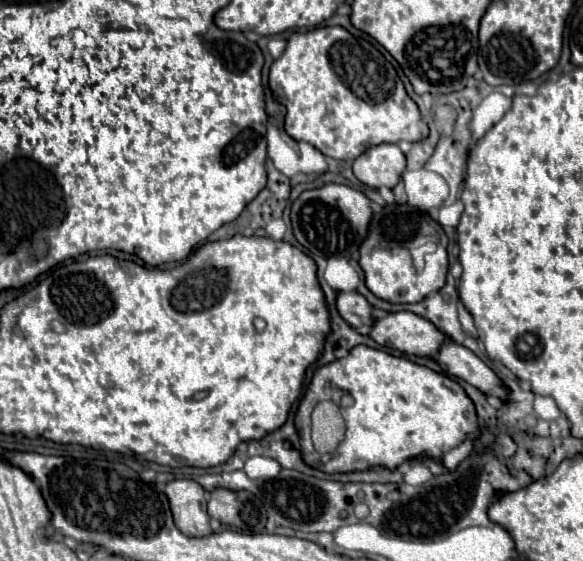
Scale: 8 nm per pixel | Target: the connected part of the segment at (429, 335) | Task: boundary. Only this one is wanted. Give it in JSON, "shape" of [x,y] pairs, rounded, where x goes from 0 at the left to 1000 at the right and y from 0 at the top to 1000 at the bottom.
{"shape":[[[702,554],[647,565],[636,579],[633,601],[667,622],[739,636],[750,633],[753,615],[763,608],[763,597],[739,572]]]}

